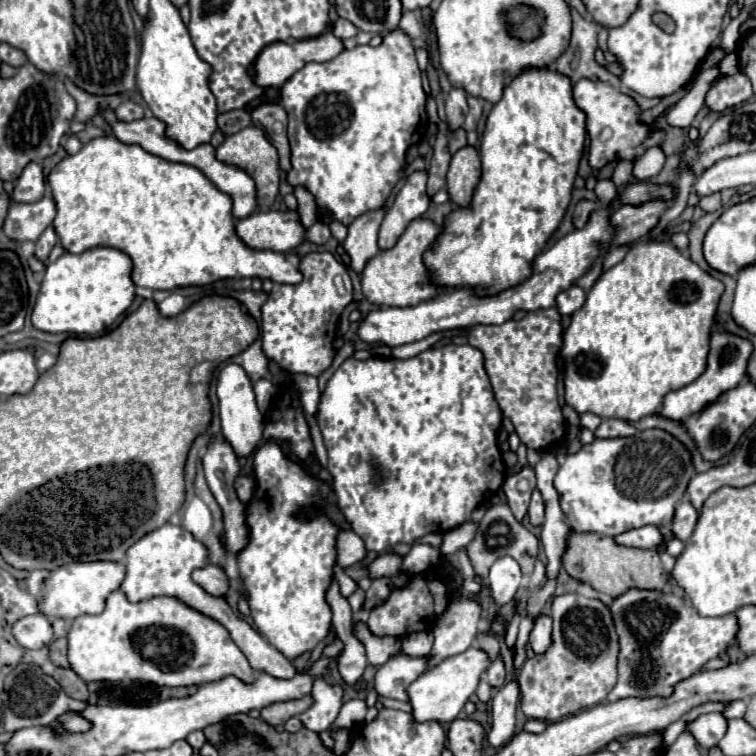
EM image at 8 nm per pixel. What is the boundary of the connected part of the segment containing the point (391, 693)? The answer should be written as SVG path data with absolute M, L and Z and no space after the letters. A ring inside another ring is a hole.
M395 655L385 665L379 667L375 675L375 691L383 697L391 699L405 699L405 687L417 679L417 675L425 673L429 663L425 657L409 657L409 655Z

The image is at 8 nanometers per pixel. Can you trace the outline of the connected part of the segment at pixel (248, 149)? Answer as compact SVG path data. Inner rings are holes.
M249 125L245 129L229 135L225 139L225 143L217 147L217 159L221 159L223 163L233 163L233 165L249 171L249 175L253 175L253 179L257 183L259 209L269 209L273 205L273 201L279 193L279 155L277 155L277 149L265 137L263 129Z

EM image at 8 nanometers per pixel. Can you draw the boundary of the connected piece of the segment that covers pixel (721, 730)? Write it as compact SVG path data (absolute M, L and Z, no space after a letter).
M723 713L701 715L693 723L689 723L687 731L693 731L693 737L697 739L697 743L701 747L709 749L709 747L717 745L723 739L723 735L727 733L727 717L723 717Z

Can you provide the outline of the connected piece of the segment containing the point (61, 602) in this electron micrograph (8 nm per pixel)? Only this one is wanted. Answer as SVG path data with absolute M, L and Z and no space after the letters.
M77 561L77 563L61 565L53 569L45 579L43 595L39 597L39 611L47 617L63 617L63 619L75 619L77 615L85 615L85 613L101 613L105 609L107 595L121 587L123 577L125 577L125 565L111 561Z

